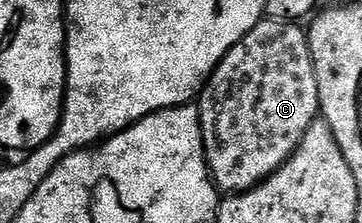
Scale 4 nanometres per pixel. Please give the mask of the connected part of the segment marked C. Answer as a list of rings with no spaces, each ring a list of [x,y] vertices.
[[[268,16],[262,18],[227,56],[223,56],[199,95],[205,163],[209,165],[214,186],[232,196],[261,185],[297,151],[309,125],[318,121],[320,108],[319,84],[315,80],[306,27]]]

